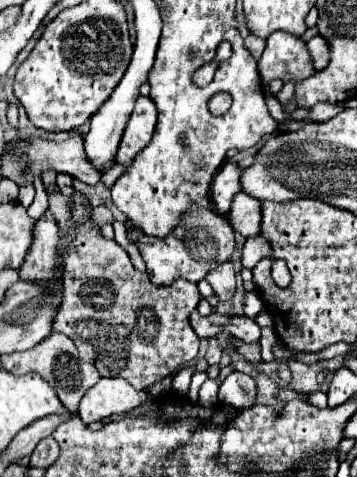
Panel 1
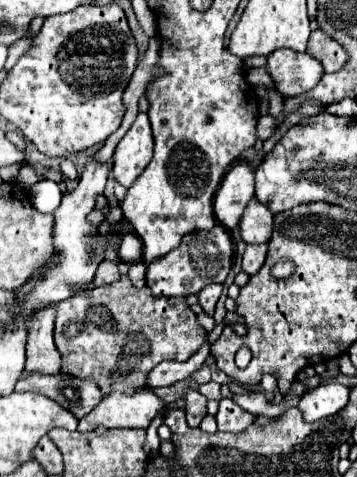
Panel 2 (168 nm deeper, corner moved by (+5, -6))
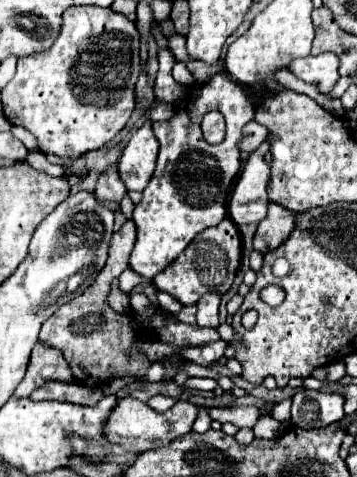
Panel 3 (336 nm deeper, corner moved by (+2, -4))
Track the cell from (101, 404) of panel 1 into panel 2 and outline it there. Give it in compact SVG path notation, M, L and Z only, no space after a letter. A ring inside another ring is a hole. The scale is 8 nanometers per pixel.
M141 390L135 394L109 394L79 422L79 432L89 432L97 424L109 428L147 428L165 402L157 398L151 390Z

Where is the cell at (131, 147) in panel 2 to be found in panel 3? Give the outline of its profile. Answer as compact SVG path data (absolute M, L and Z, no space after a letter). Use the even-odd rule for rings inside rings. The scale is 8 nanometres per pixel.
M150 122L132 132L130 142L118 162L118 172L128 190L142 192L154 174L158 158L158 140L152 134Z

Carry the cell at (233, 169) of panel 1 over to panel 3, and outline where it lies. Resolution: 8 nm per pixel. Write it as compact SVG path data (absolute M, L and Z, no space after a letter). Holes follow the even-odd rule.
M270 140L258 147L246 160L240 176L236 178L234 192L228 204L230 218L242 226L250 222L262 222L268 214L268 184L270 184L270 166L264 162L264 154L270 150Z

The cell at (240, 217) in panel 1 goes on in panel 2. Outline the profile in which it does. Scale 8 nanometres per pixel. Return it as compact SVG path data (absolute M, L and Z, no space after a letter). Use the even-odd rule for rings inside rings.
M255 198L245 206L245 212L239 222L241 238L247 244L263 244L269 240L273 230L273 212L265 208L265 204L257 202Z

